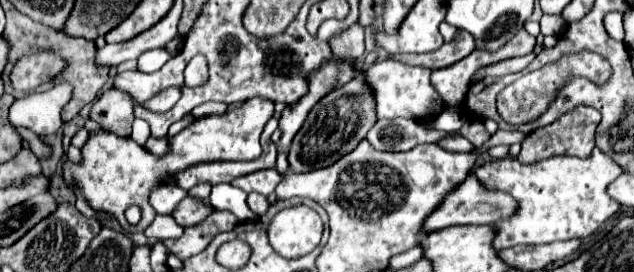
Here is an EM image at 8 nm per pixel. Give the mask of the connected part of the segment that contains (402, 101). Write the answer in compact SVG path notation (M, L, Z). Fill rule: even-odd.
M398 60L376 62L364 70L364 82L376 100L376 118L412 118L428 124L434 116L438 116L446 106L440 100L438 92L430 84L430 70L422 66L410 66Z

